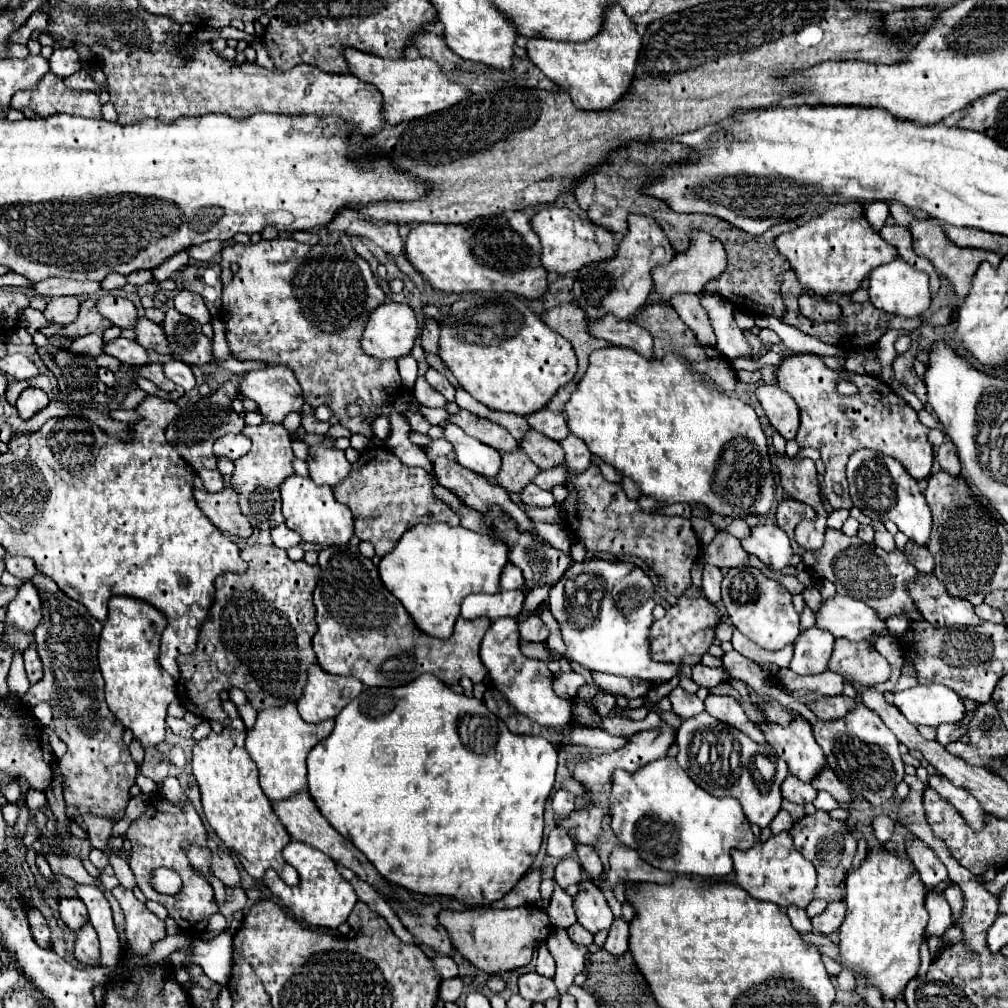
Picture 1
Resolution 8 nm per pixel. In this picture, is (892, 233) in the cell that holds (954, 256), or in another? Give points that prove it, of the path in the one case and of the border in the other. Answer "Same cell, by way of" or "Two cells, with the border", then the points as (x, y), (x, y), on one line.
Two cells, with the border (909, 227), (910, 231), (912, 232), (914, 251), (918, 255), (927, 257), (932, 262), (932, 265), (935, 267), (935, 273)

